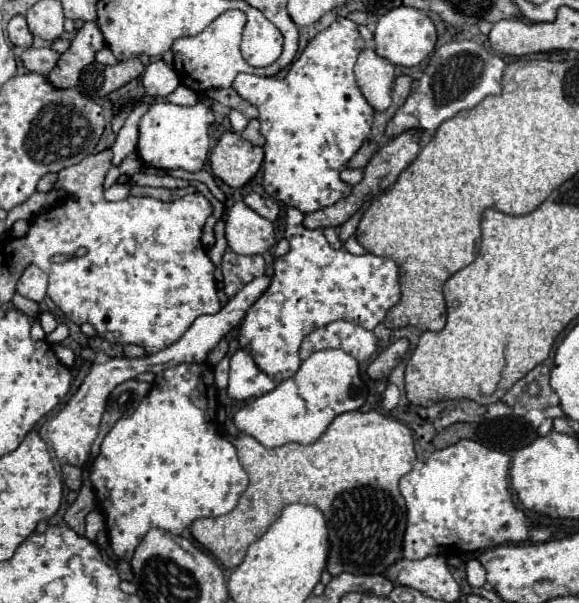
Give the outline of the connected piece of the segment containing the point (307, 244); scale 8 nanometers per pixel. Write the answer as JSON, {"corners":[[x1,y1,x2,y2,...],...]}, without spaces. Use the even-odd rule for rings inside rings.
{"corners":[[290,208,286,212,286,240,290,242,290,250,280,256,274,264,274,276,268,290,250,306,246,312,244,322,240,326,240,348,248,352,256,366,268,374,276,384,286,380,288,376,294,376,300,368,300,356,298,348,310,332,314,332,320,326,326,326,336,320,348,320,354,324,360,324,366,330,374,330,386,316,386,312,400,300,400,282,398,282,398,266,390,258,364,254,354,256,348,250,334,250,328,240,324,238,322,230,308,230,302,226,304,214,296,208]]}

